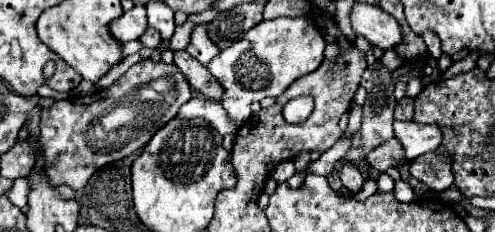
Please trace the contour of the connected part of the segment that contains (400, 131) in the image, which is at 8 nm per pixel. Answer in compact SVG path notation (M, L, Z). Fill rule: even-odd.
M395 120L393 132L405 150L407 162L417 158L419 154L437 150L437 144L441 142L441 132L435 124L417 124L411 120Z

